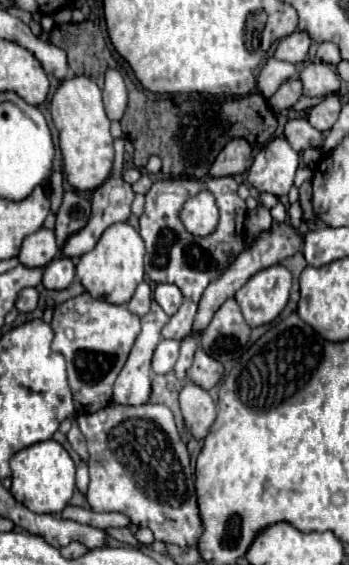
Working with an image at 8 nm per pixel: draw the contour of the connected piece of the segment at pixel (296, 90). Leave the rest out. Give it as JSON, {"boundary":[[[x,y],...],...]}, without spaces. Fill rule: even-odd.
{"boundary":[[[292,77],[280,85],[280,89],[268,99],[268,105],[274,111],[282,111],[292,107],[302,97],[302,81],[298,77]]]}

